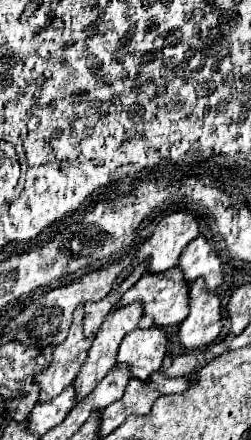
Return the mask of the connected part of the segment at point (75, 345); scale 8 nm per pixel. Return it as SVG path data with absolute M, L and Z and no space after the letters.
M80 305L74 311L74 321L68 331L68 337L62 345L54 349L54 359L50 367L44 373L36 375L36 383L40 385L40 401L38 403L48 403L56 395L60 395L80 373L90 345L92 337L84 337L82 333L82 319L84 319L84 305Z

